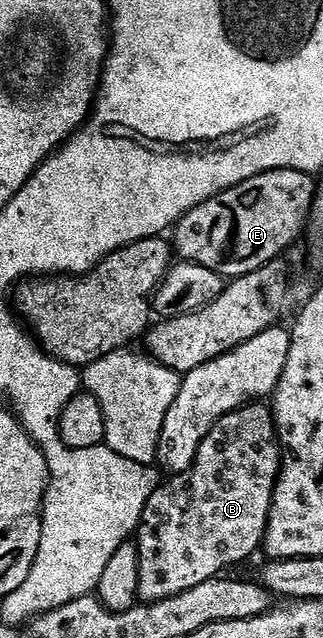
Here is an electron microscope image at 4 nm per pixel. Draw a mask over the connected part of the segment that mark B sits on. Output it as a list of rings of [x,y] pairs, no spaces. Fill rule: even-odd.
[[[249,403],[233,413],[227,413],[202,439],[194,463],[186,471],[169,476],[150,495],[146,511],[142,511],[140,527],[134,534],[136,549],[132,543],[126,543],[114,551],[110,563],[102,571],[94,593],[100,602],[115,613],[126,611],[139,601],[161,601],[198,583],[213,580],[231,565],[240,565],[247,557],[252,557],[263,546],[264,532],[270,519],[270,507],[274,497],[276,479],[280,474],[282,450],[280,439],[276,435],[276,417],[271,408],[264,403]]]

